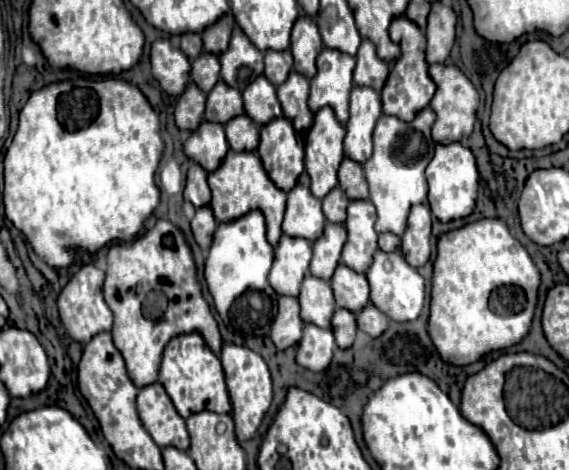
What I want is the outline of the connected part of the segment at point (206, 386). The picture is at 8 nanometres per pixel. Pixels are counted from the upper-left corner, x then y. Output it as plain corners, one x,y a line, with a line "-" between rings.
186,333
186,335
178,335
178,337
170,339
170,343
166,345
164,355
162,355
158,381
164,385
176,411
184,419
190,417
192,413
200,413
200,411
214,411
214,413
230,413
232,411
222,363
210,351
206,341
198,333

